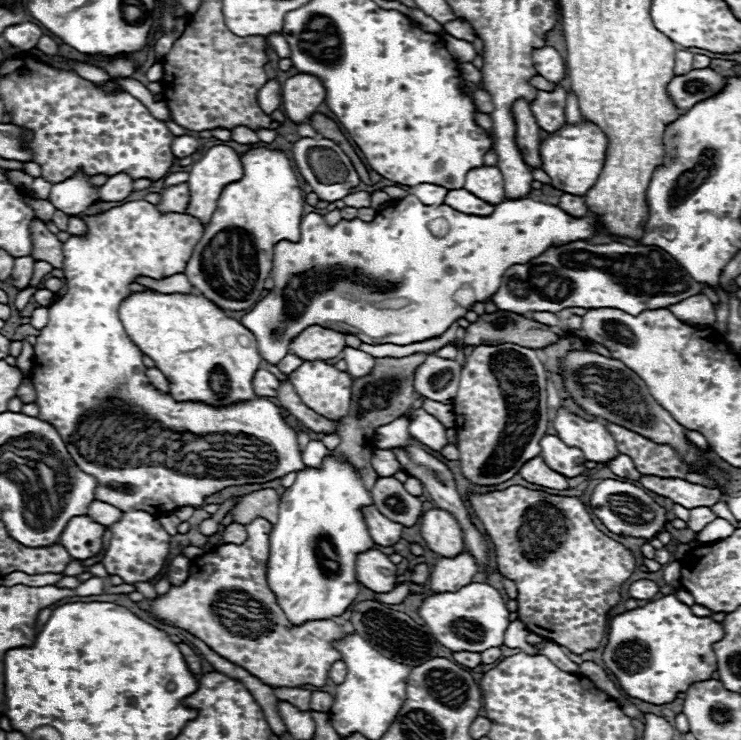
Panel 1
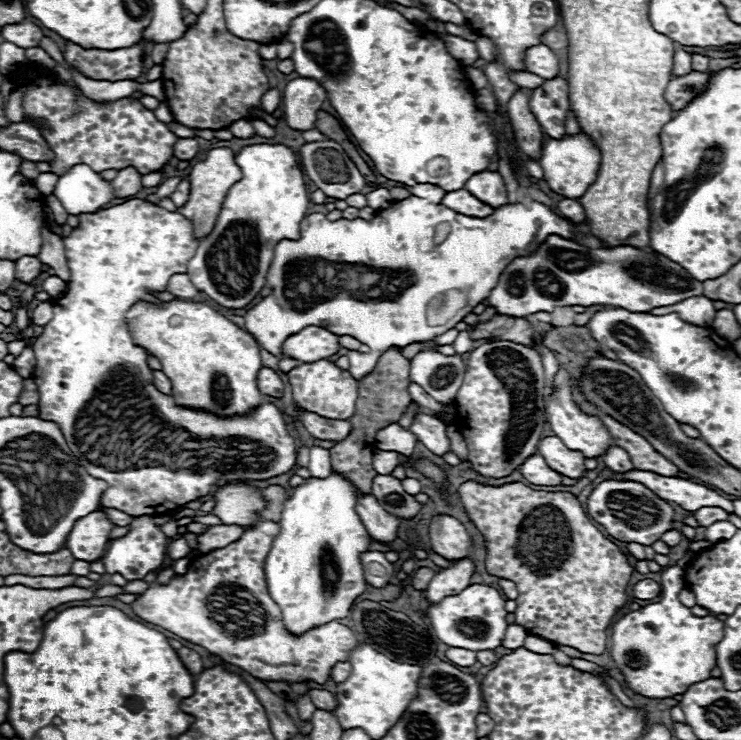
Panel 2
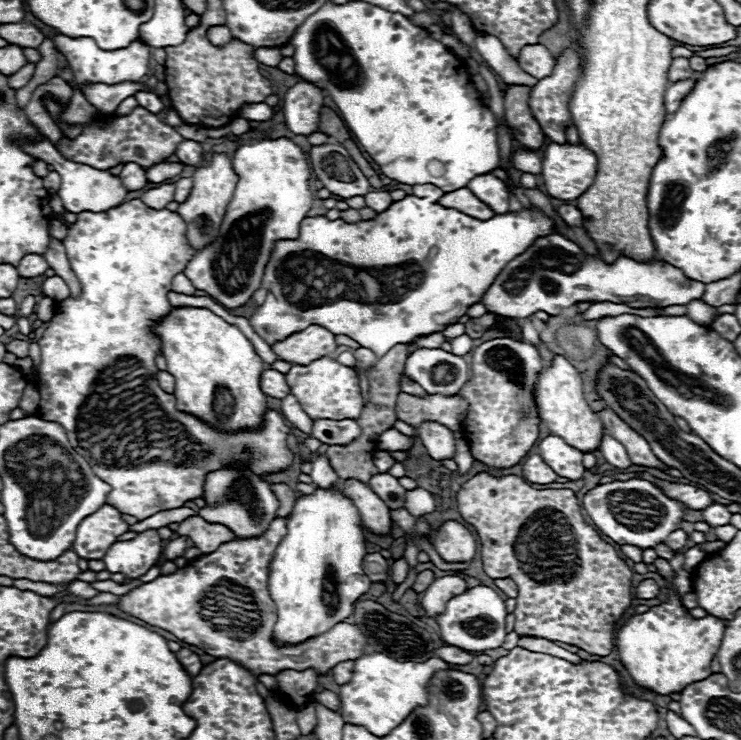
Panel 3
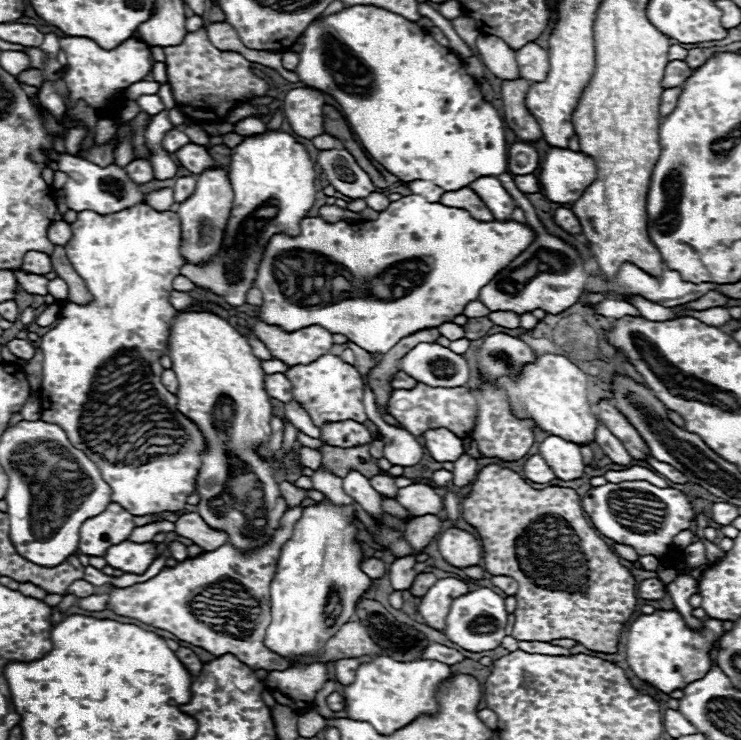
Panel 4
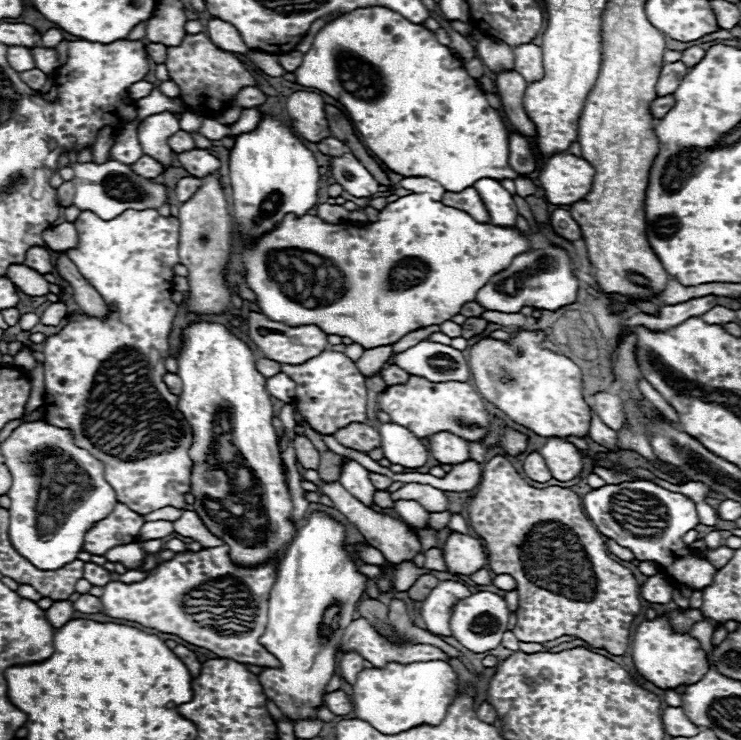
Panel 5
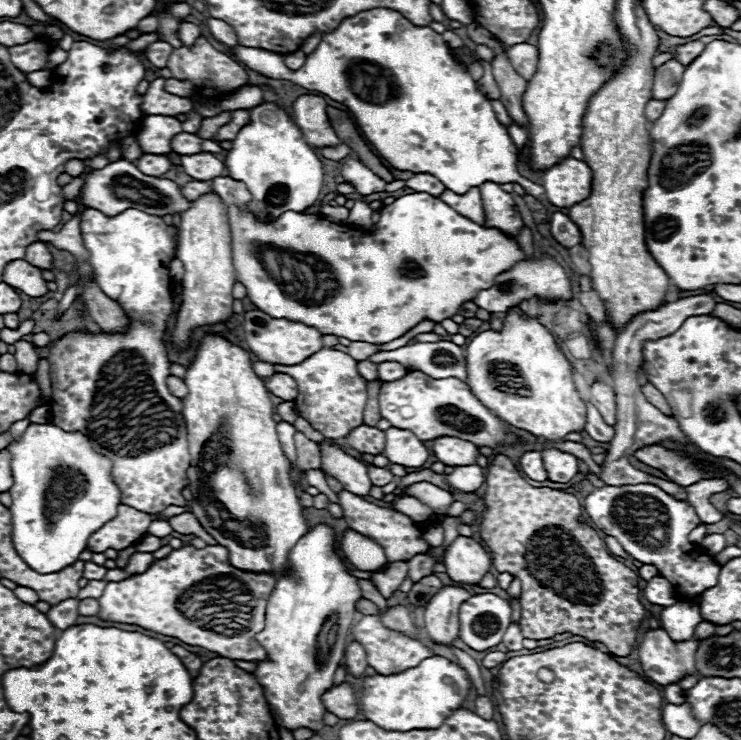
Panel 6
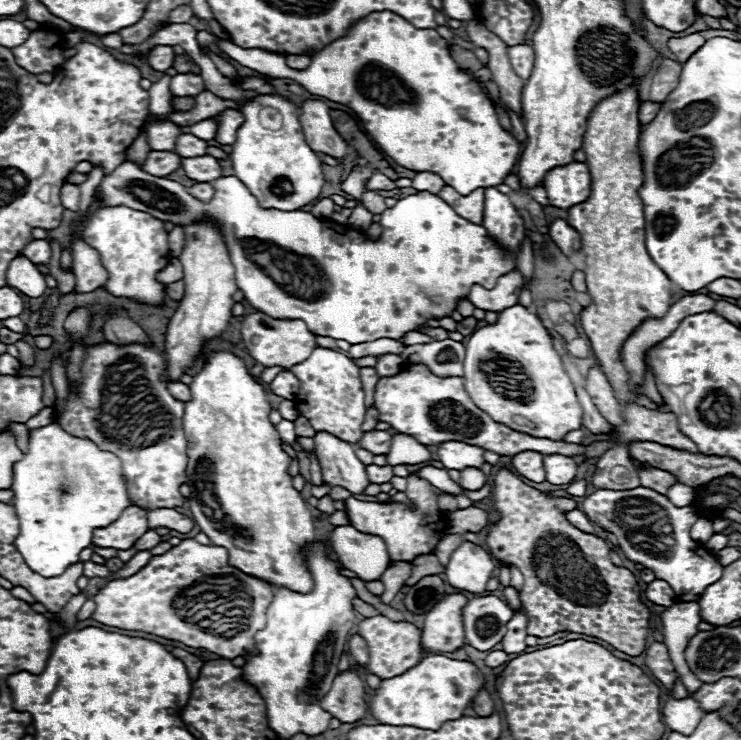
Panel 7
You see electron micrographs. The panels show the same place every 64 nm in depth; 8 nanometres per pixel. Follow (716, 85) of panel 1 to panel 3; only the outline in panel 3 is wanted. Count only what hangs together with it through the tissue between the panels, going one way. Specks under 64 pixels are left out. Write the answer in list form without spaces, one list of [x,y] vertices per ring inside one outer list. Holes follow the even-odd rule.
[[[688,78],[688,80],[680,80],[680,82],[674,82],[674,84],[668,84],[666,94],[664,94],[664,106],[666,106],[668,114],[678,110],[682,98],[692,90],[694,82],[696,82],[694,78]]]

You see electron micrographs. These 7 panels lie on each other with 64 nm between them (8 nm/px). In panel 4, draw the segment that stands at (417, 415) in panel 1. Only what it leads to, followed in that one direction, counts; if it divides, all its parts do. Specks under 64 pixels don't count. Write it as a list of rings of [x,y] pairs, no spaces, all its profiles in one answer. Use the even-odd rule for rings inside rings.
[[[446,428],[428,430],[424,434],[424,446],[436,462],[456,462],[464,454],[462,438]]]

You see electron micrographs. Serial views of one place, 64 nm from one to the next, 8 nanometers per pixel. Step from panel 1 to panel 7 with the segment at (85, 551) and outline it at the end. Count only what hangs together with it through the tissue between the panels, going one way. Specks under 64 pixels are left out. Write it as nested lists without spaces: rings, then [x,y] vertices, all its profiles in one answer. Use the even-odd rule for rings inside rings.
[[[132,506],[126,508],[118,520],[114,520],[110,526],[94,530],[92,544],[102,548],[116,548],[116,550],[128,550],[136,544],[136,540],[148,530],[148,518],[146,512]]]

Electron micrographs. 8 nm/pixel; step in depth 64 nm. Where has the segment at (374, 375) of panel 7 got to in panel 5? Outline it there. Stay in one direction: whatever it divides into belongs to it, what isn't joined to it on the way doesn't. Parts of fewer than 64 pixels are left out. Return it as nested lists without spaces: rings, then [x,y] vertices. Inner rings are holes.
[[[394,344],[390,346],[378,346],[378,348],[372,348],[372,350],[366,350],[364,356],[356,362],[358,370],[364,374],[364,376],[370,376],[374,372],[378,372],[384,364],[386,364],[386,358],[390,356]]]

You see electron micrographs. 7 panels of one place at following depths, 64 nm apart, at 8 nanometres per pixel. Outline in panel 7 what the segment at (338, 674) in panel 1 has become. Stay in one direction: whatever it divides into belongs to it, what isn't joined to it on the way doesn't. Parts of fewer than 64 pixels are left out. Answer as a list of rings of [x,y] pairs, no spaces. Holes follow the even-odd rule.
[[[352,634],[350,636],[348,652],[356,660],[358,666],[366,666],[368,664],[368,646],[366,646],[366,640],[360,634]]]

